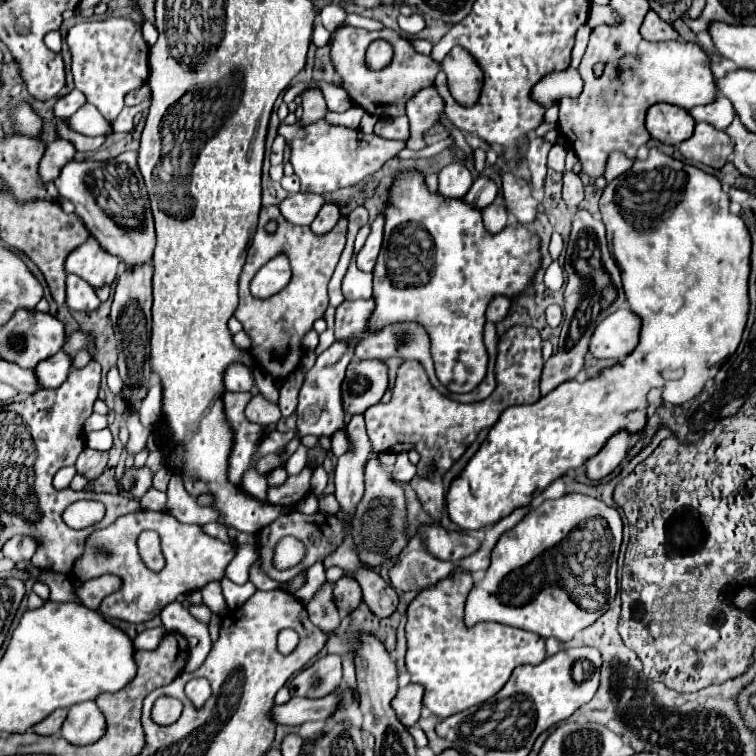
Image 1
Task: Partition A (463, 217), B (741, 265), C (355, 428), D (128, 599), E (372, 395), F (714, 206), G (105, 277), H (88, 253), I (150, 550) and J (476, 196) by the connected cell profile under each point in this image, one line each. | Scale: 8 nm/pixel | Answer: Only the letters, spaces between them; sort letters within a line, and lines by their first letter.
A
B F
C
D
E
G H
I
J

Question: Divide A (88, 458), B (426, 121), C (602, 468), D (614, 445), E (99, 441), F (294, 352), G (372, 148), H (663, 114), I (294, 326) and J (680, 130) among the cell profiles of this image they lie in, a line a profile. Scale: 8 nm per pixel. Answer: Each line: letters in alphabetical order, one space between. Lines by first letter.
A
B
C D
E
F I
G
H J

